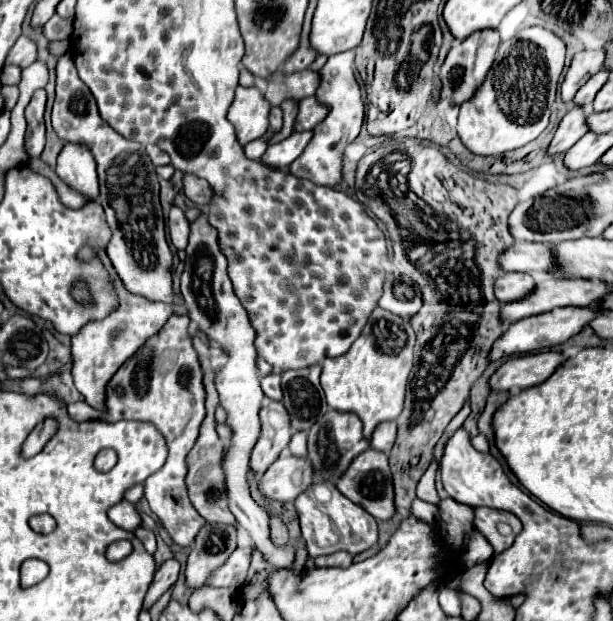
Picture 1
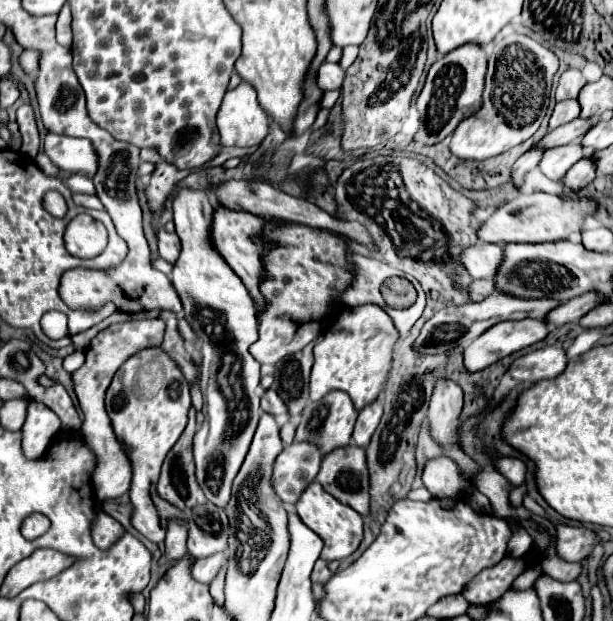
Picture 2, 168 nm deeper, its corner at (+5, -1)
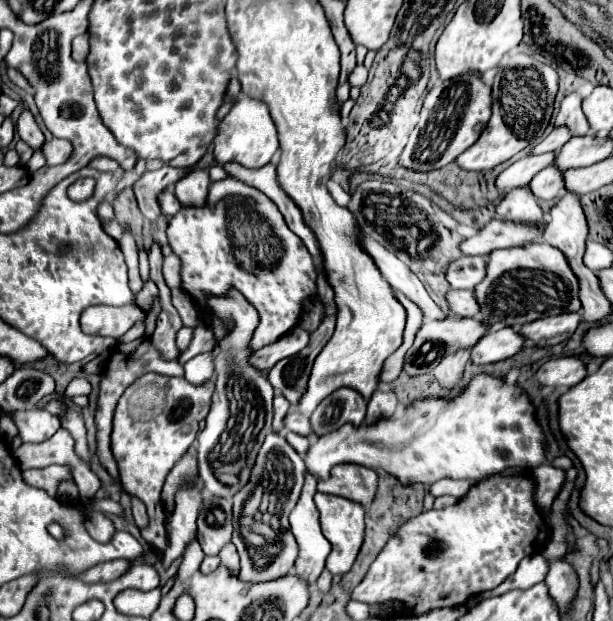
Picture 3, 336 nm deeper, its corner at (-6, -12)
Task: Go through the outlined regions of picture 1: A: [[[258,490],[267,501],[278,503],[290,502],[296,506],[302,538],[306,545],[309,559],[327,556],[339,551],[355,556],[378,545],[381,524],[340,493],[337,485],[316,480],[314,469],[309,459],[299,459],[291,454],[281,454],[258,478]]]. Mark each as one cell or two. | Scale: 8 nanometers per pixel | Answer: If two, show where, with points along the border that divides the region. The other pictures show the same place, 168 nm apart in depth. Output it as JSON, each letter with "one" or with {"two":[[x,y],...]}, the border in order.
{"A":{"two":[[315,479],[295,499],[293,504]]}}

